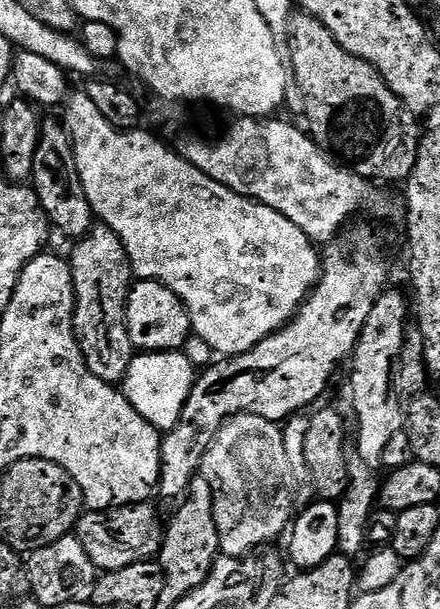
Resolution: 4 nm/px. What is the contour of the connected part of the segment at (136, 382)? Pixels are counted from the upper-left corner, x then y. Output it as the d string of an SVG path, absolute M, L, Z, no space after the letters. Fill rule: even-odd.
M183 351L140 352L132 356L129 371L123 376L121 391L129 403L148 421L154 429L171 430L181 418L182 408L189 398L197 378L197 369L188 354Z

